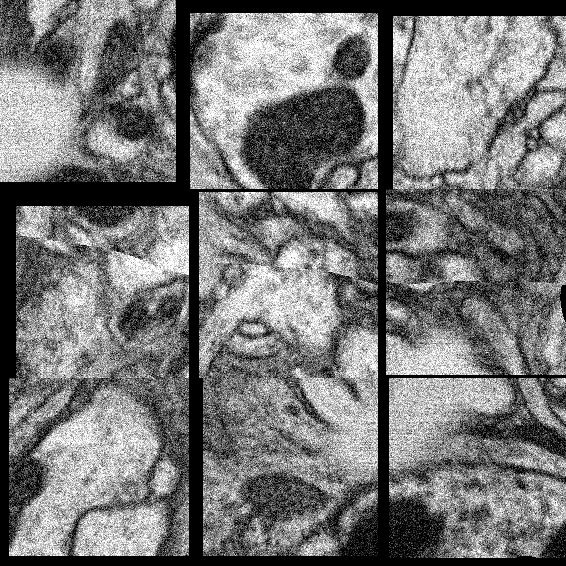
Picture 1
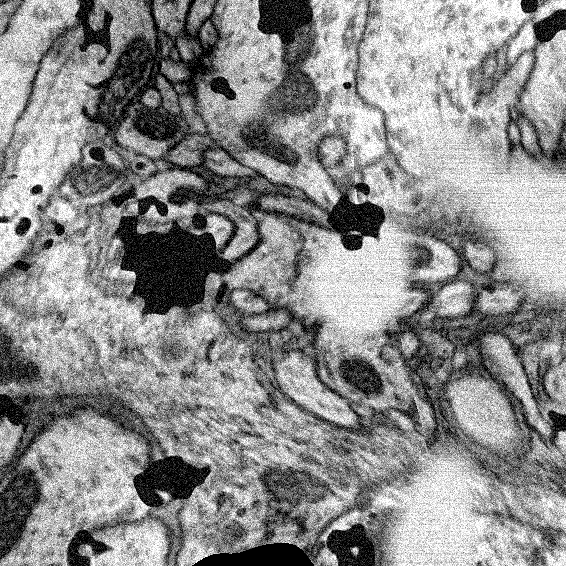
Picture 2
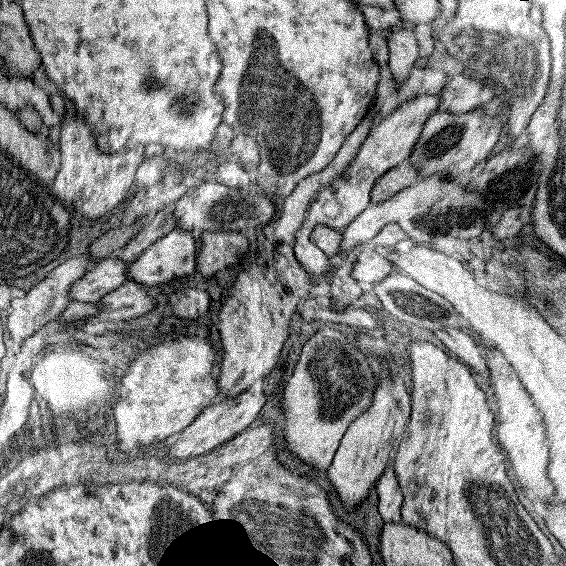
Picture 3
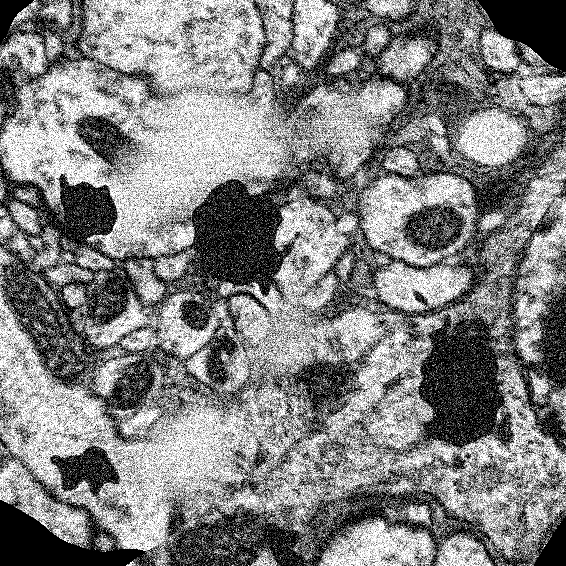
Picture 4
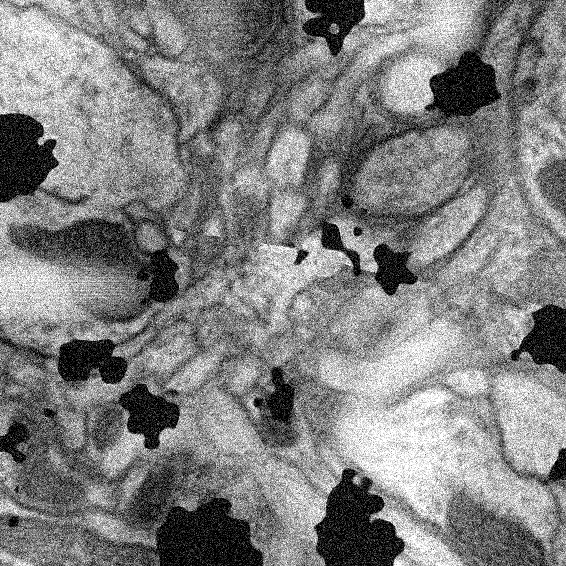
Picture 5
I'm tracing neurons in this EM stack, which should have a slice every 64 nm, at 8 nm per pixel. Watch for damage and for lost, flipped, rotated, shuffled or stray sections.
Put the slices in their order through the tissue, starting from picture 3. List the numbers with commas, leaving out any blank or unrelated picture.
3, 5, 1, 2, 4

